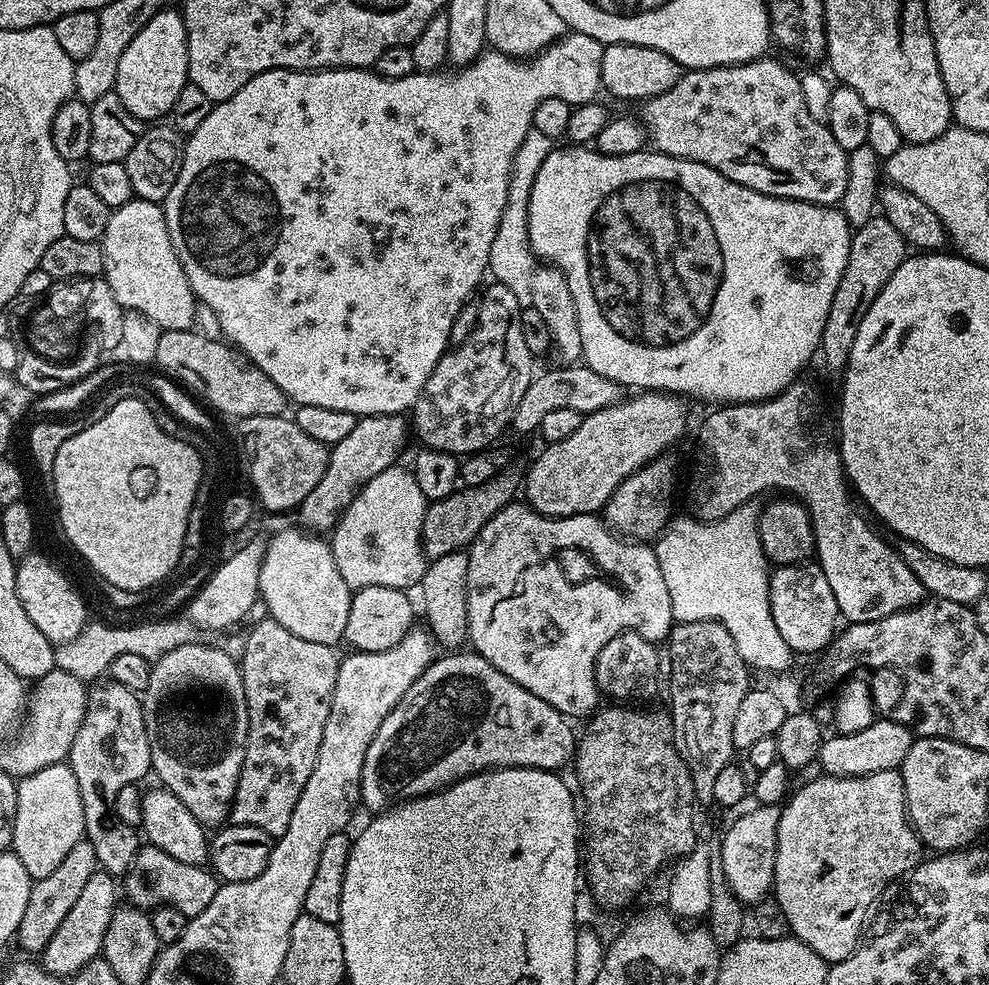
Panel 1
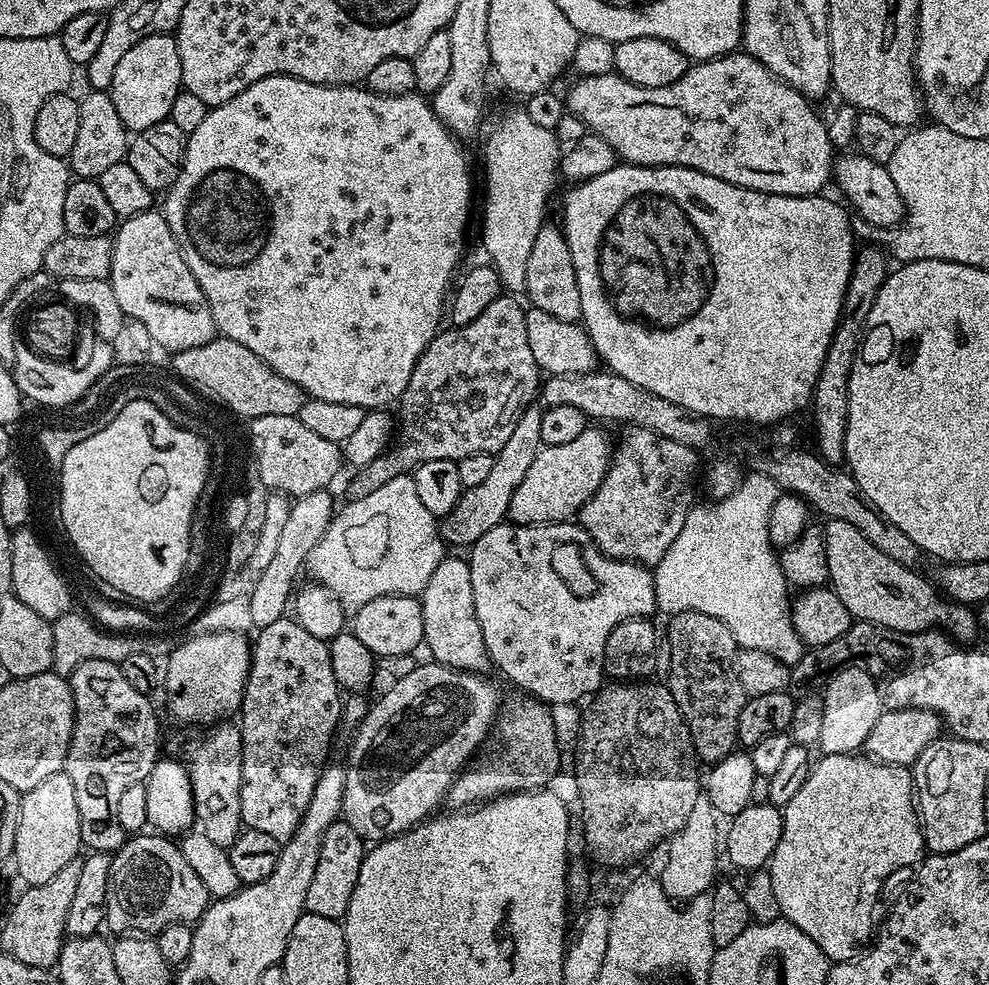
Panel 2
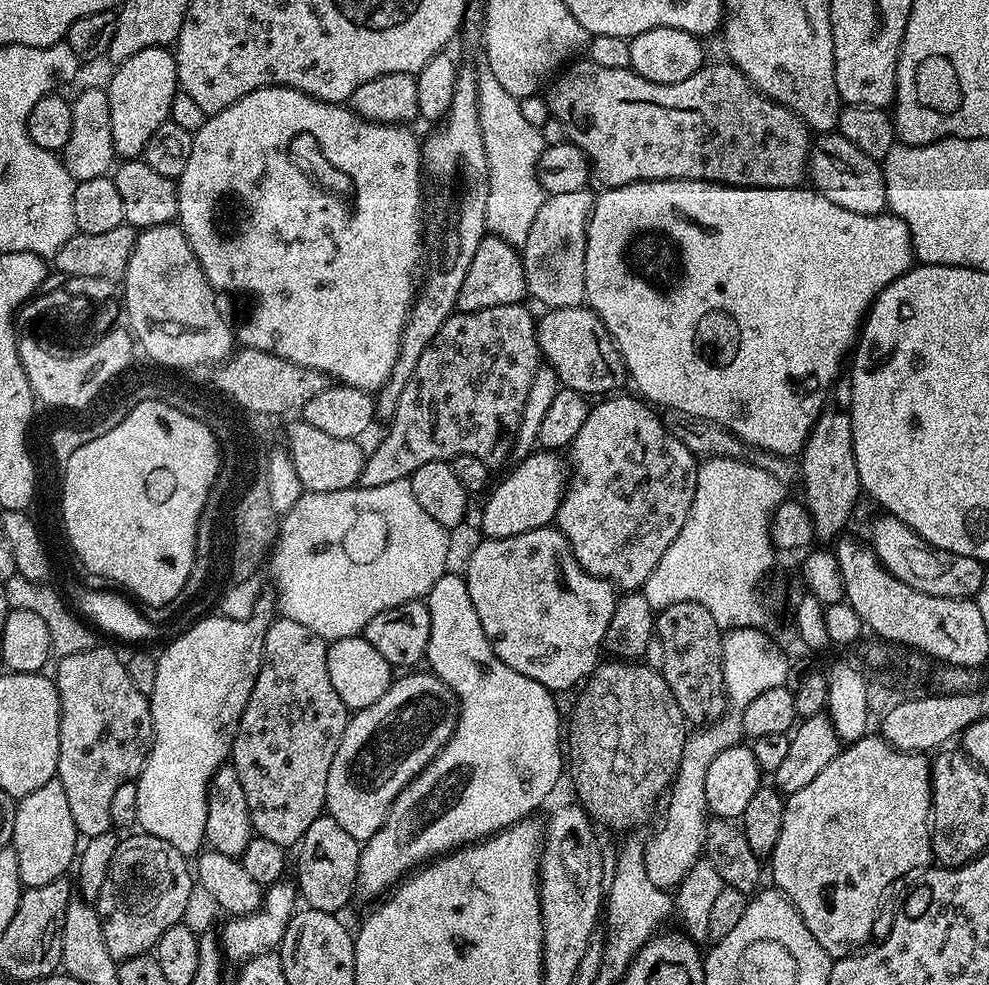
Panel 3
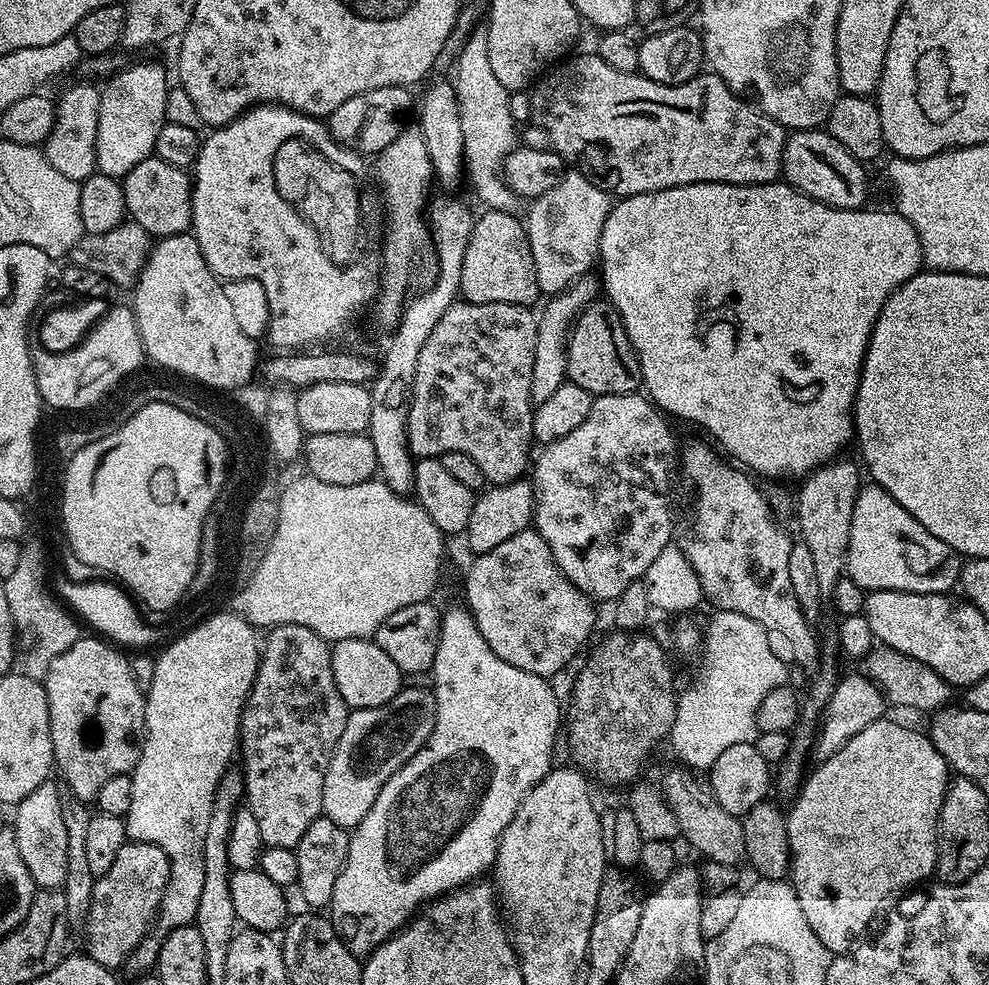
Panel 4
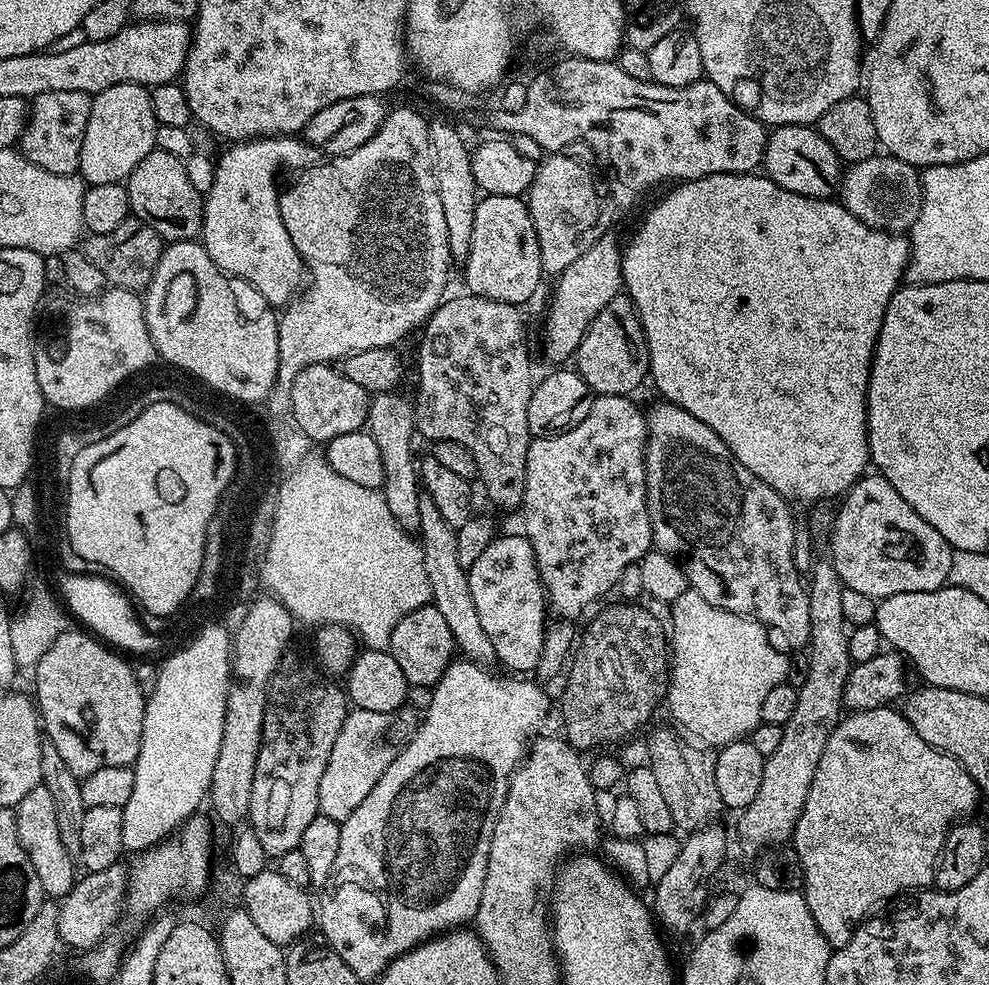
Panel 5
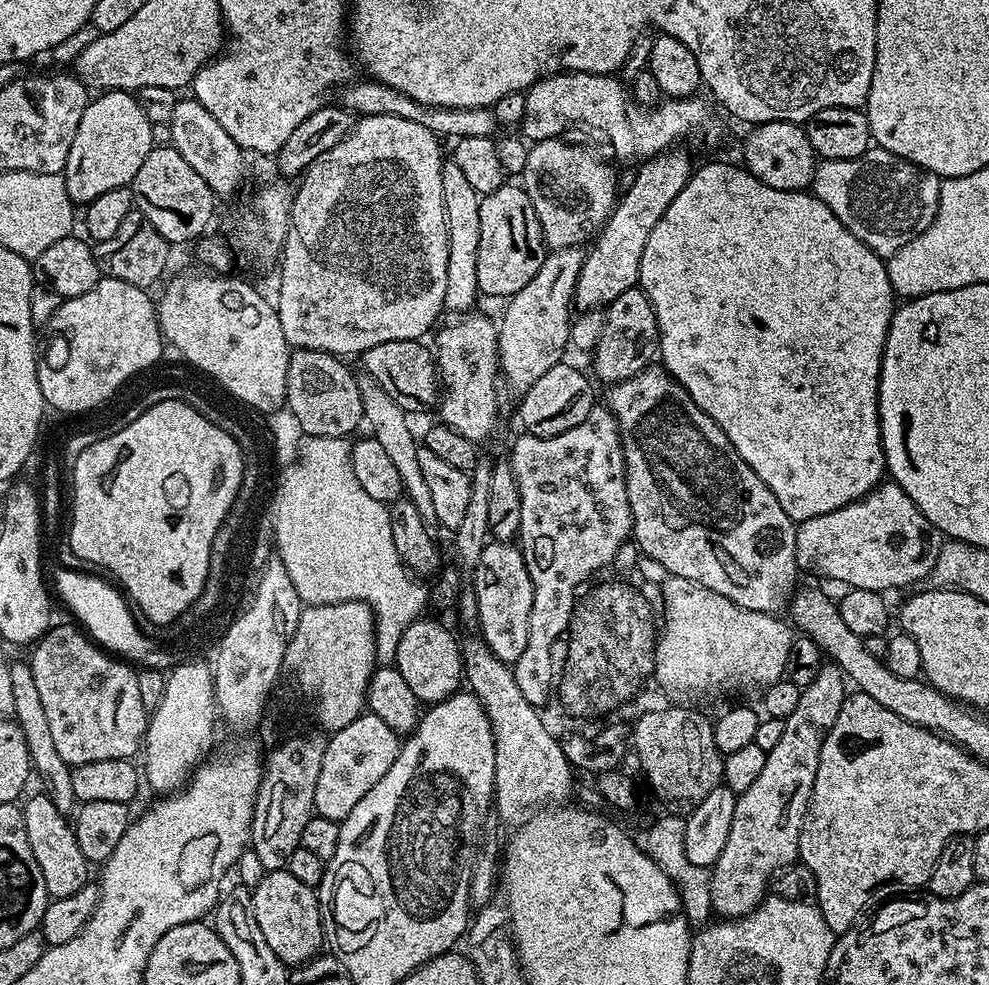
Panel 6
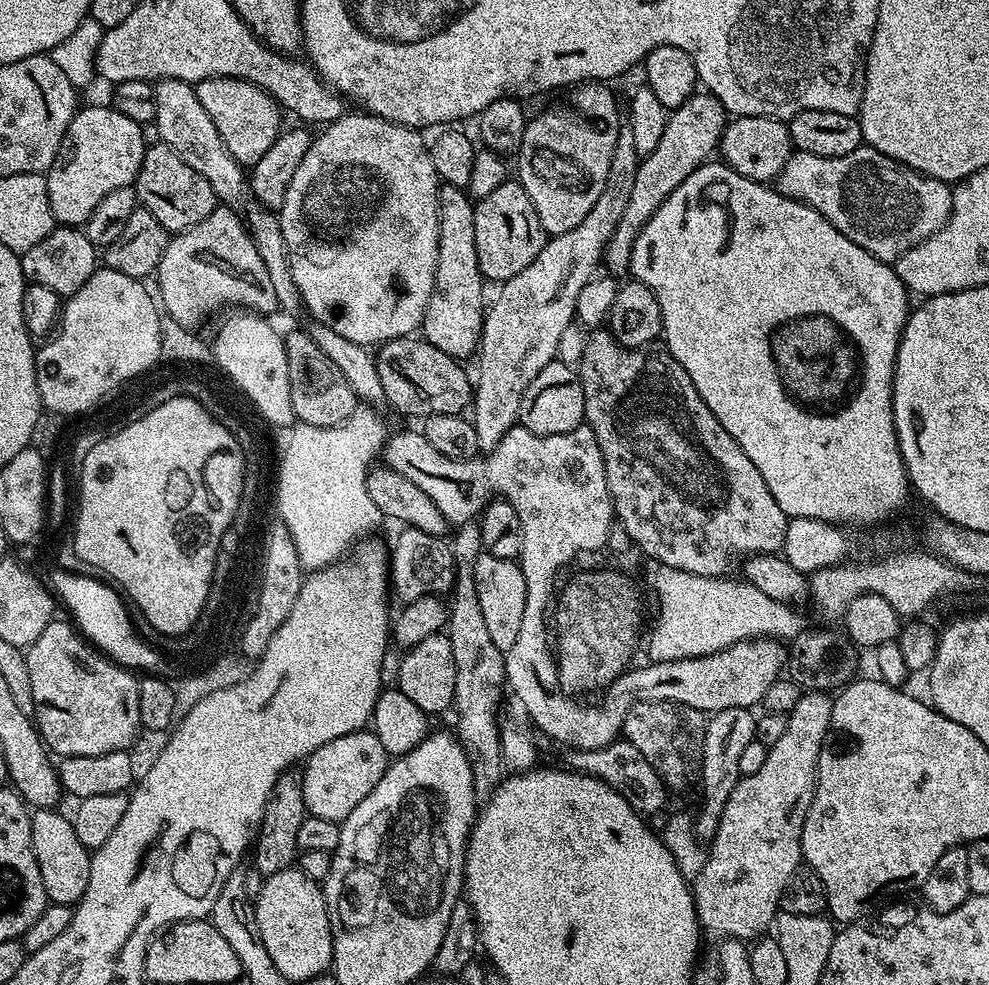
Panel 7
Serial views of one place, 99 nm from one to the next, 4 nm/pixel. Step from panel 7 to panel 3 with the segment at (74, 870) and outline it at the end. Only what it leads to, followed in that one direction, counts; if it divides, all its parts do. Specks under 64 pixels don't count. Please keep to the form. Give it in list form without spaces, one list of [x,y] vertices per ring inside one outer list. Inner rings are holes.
[[[58,778],[19,797],[10,846],[16,851],[18,874],[24,888],[46,886],[46,882],[54,882],[69,875],[78,859],[78,833],[74,817],[70,814],[66,790],[62,790],[62,782]]]

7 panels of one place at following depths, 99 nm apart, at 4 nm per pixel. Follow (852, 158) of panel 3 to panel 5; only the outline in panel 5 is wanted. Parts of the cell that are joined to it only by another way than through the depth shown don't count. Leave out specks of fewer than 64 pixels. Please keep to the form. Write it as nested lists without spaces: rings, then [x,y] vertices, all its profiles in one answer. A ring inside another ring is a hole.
[[[782,124],[773,127],[768,132],[762,168],[768,179],[778,186],[794,194],[816,196],[820,200],[835,197],[842,179],[840,155],[815,127],[806,124]]]

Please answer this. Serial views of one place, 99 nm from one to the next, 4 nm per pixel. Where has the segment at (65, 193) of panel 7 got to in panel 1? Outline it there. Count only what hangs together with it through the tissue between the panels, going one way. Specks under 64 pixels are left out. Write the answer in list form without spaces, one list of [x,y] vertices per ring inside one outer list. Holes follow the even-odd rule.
[[[169,6],[163,12],[154,14],[154,18],[150,18],[150,22],[146,22],[142,30],[134,34],[134,42],[130,42],[130,46],[126,46],[126,50],[122,50],[118,58],[114,90],[122,106],[126,106],[128,113],[145,122],[159,121],[156,120],[159,116],[167,117],[171,113],[182,86],[190,83],[188,79],[188,35],[183,15],[177,9],[175,12],[174,8]]]

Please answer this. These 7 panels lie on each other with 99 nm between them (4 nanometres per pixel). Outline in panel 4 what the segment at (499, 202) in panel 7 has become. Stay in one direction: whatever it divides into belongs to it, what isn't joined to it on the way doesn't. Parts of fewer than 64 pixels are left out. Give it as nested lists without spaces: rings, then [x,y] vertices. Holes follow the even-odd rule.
[[[484,210],[475,217],[470,234],[470,246],[466,246],[466,258],[462,258],[462,282],[460,296],[472,304],[482,302],[506,302],[507,304],[535,305],[542,293],[534,274],[534,254],[530,254],[528,230],[523,219],[511,212]]]

